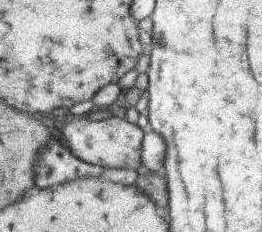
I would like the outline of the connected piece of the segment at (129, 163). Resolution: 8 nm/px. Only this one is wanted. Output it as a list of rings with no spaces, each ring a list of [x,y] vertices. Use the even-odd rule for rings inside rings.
[[[87,115],[68,118],[64,130],[60,134],[62,141],[69,145],[69,149],[75,152],[87,163],[93,163],[102,168],[135,169],[144,165],[142,147],[144,146],[145,128],[129,123],[127,119],[112,116],[101,121],[93,121]]]

